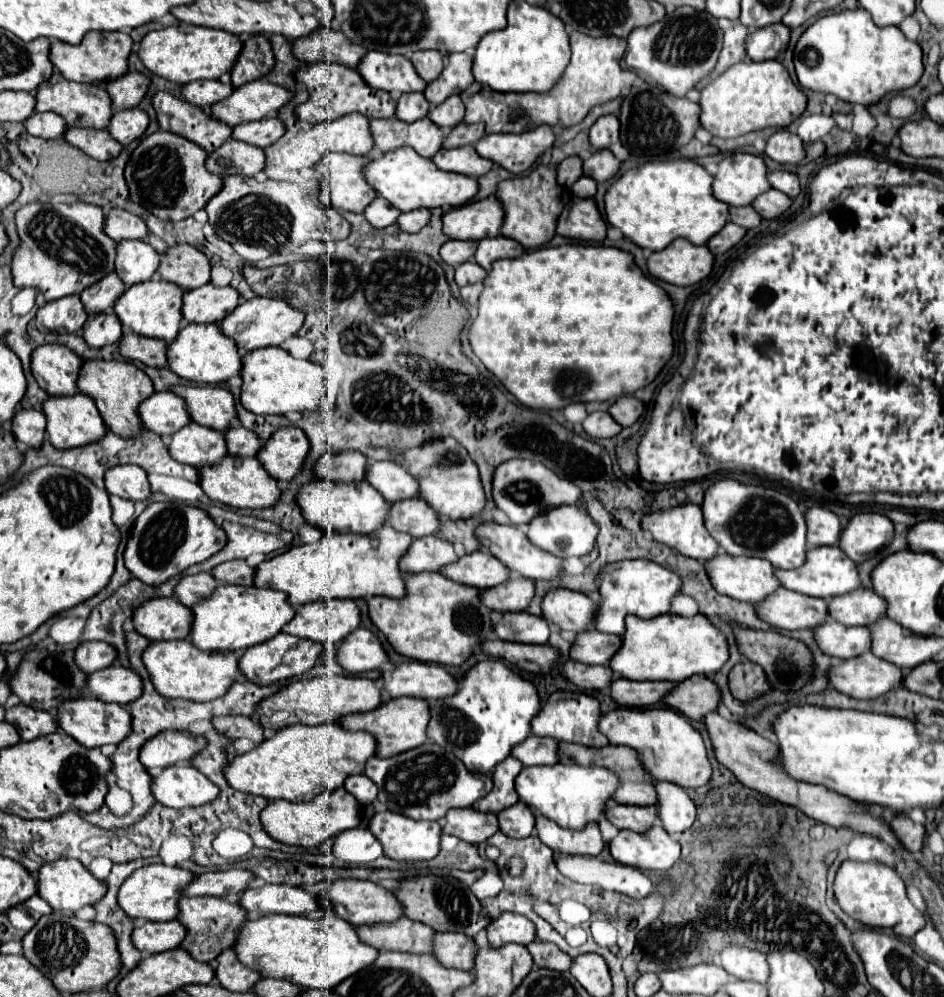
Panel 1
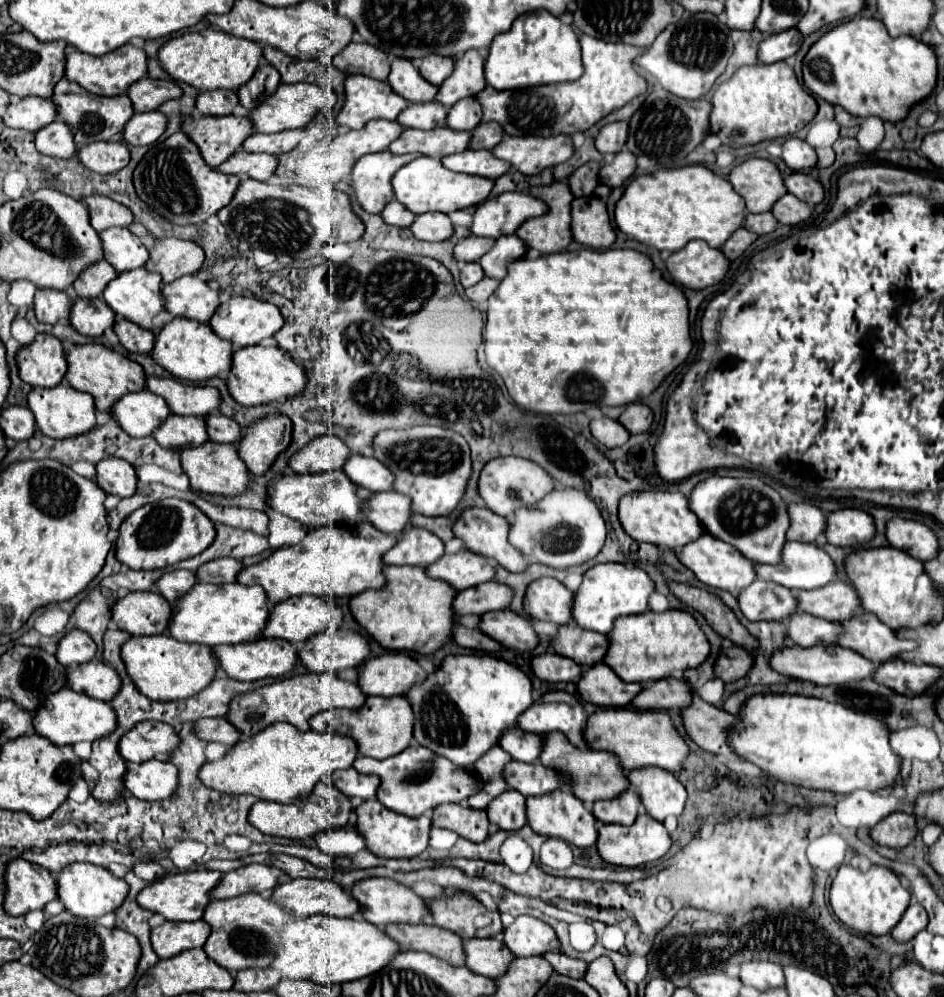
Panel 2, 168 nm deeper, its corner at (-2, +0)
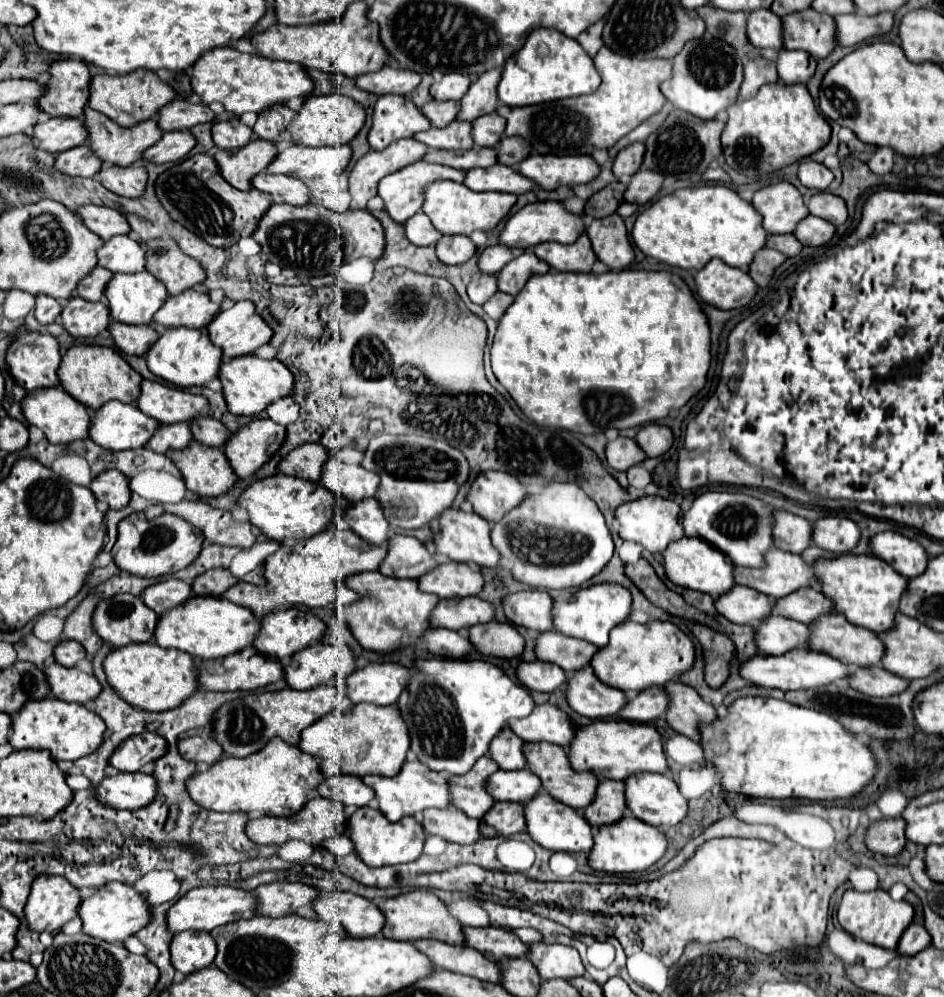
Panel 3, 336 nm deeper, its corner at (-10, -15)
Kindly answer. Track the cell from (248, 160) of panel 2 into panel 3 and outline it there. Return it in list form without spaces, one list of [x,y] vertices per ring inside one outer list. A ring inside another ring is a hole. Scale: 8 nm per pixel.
[[[255,175],[251,185],[263,193],[273,195],[277,201],[285,201],[289,205],[305,205],[311,197],[307,185],[301,179],[293,179],[289,175]]]

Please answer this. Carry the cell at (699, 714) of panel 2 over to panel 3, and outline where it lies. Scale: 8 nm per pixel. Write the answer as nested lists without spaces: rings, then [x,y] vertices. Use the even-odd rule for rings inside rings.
[[[677,681],[669,683],[669,711],[665,713],[667,723],[673,731],[701,743],[701,723],[713,723],[717,719],[717,711],[713,705],[705,703],[699,693],[687,685],[681,685]]]

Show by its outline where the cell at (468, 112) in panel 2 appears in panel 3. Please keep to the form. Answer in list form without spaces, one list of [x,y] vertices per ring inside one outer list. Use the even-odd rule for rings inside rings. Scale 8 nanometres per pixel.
[[[497,113],[483,115],[473,121],[471,137],[477,147],[495,147],[503,135],[505,119],[501,119]]]

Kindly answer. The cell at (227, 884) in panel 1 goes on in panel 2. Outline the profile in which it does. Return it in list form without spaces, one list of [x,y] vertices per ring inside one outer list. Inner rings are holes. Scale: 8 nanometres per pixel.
[[[265,864],[241,866],[223,876],[219,888],[213,892],[213,898],[217,898],[217,896],[235,898],[235,896],[249,894],[249,892],[257,892],[257,894],[265,896],[265,894],[273,892],[273,888],[279,884],[279,880],[283,876],[285,876],[283,870],[265,866]]]

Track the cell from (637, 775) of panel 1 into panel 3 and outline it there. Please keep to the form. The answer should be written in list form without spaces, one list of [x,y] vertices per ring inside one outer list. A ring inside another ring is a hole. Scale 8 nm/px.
[[[525,743],[525,757],[529,759],[529,769],[541,779],[543,789],[557,801],[573,809],[585,809],[595,801],[599,779],[591,771],[575,771],[563,747],[553,747],[553,743]]]

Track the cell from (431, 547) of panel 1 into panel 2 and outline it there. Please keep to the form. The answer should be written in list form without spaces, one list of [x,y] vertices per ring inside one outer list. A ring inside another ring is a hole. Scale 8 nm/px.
[[[409,528],[397,540],[393,550],[387,550],[383,564],[411,564],[411,566],[429,566],[445,554],[443,542],[425,528]]]

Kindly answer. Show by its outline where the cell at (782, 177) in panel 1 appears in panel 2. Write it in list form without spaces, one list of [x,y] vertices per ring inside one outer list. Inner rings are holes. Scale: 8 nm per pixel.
[[[793,172],[785,178],[787,190],[807,204],[819,204],[825,198],[823,184],[809,172]]]

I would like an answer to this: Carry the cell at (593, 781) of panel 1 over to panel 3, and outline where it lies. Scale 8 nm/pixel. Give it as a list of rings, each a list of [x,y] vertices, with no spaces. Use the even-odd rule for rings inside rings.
[[[499,769],[487,781],[487,791],[495,801],[517,801],[529,803],[541,791],[541,779],[527,771],[503,771]]]

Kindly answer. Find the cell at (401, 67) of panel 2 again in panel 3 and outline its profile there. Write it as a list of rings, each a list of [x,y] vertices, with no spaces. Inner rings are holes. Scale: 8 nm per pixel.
[[[429,101],[421,107],[421,113],[433,127],[447,127],[457,115],[457,101]]]

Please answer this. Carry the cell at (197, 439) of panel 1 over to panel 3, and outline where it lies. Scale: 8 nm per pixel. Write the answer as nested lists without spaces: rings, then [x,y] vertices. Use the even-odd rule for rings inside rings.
[[[173,423],[173,427],[161,425],[153,435],[153,441],[149,441],[147,445],[157,453],[167,453],[171,449],[181,451],[189,447],[191,441],[193,441],[193,433],[189,423]]]

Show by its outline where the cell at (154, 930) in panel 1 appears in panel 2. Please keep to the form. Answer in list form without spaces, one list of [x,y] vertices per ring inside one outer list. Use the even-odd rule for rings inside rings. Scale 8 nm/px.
[[[205,920],[165,922],[151,930],[151,944],[159,958],[173,958],[185,950],[203,946],[211,928]]]

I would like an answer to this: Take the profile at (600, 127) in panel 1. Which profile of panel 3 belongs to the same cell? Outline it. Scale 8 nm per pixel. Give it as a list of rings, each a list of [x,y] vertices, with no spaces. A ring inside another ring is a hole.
[[[631,143],[625,149],[621,149],[617,153],[617,157],[613,159],[613,173],[615,173],[615,177],[637,173],[639,167],[641,167],[643,153],[645,153],[645,145],[643,143]]]

